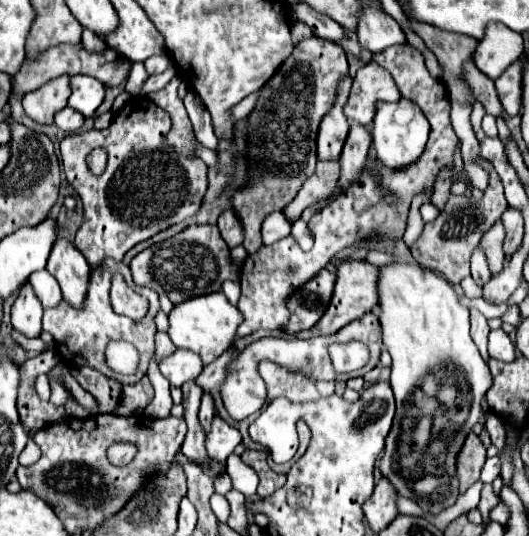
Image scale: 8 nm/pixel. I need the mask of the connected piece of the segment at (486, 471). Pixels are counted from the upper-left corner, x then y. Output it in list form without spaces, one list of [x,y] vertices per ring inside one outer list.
[[[495,455],[495,457],[489,457],[489,459],[485,461],[485,465],[483,465],[481,481],[483,481],[483,483],[493,483],[493,479],[499,477],[499,467],[501,467],[499,457],[497,457],[497,455]]]

